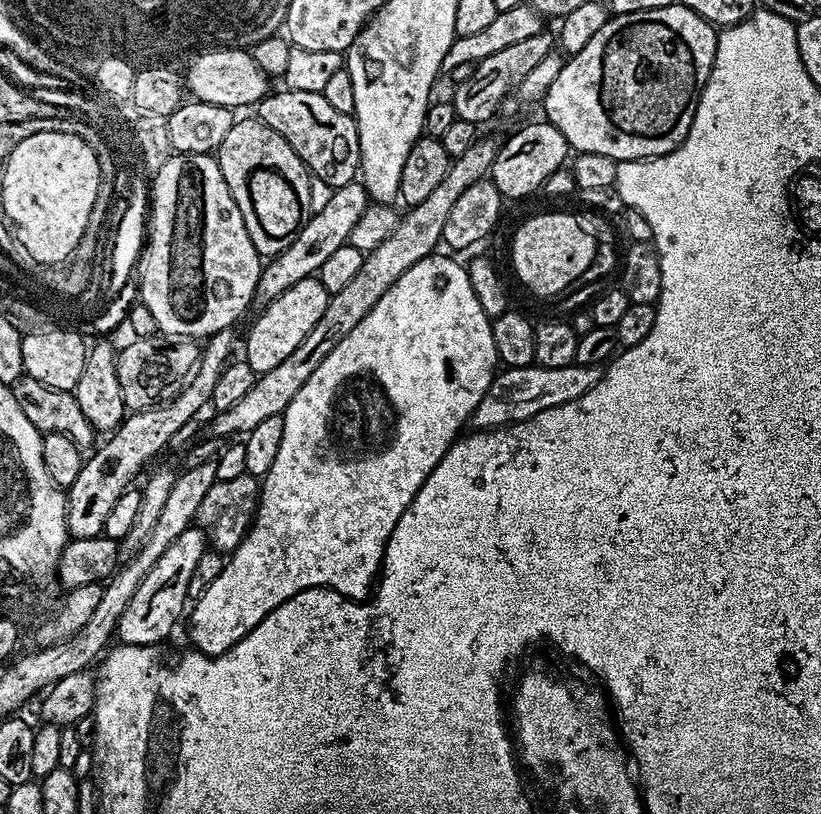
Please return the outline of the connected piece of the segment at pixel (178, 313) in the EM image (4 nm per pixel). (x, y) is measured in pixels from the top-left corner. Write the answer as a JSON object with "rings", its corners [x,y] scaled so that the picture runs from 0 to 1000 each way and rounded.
{"rings":[[[210,189],[201,195],[190,217],[183,226],[183,284],[178,299],[168,316],[168,339],[171,334],[169,372],[188,386],[191,404],[202,413],[227,413],[230,415],[257,415],[262,408],[281,404],[283,397],[301,381],[308,377],[314,342],[319,328],[319,316],[313,310],[309,297],[305,297],[305,287],[300,283],[300,273],[295,273],[295,258],[290,258],[290,248],[280,238],[275,229],[275,219],[270,219],[267,195],[258,189]]]}

